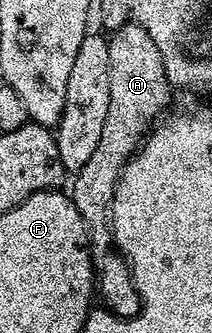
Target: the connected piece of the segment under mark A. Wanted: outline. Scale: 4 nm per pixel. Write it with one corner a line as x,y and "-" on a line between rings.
120,25
112,30
108,43
111,99
107,103
107,120
103,122
103,131
91,159
87,159
87,163
83,163
81,170
72,178
71,196
79,215
83,215
85,228
92,234
91,252
99,278
99,297
105,300
102,301
104,308
117,317
136,317
141,312
141,295
133,285
130,266
111,244
110,234
106,232
107,218
111,213
113,192
121,169
134,156
154,122
170,108
171,75
165,70
159,47
155,47
151,35
147,35
141,25

